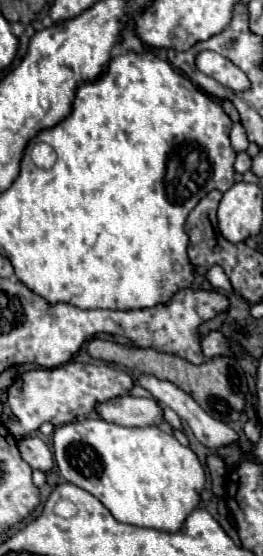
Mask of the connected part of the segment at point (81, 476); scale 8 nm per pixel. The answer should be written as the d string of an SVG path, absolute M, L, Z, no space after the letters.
M100 417L94 419L84 419L84 421L74 421L74 423L66 423L62 427L58 427L54 431L54 449L56 449L56 465L62 473L62 477L70 483L74 483L76 487L86 489L88 493L92 493L96 499L100 499L104 503L104 507L120 521L120 523L128 523L128 525L136 525L136 527L152 527L152 529L160 529L160 531L178 531L184 523L184 519L188 517L188 511L192 511L192 507L198 507L200 501L200 491L204 489L204 469L198 461L198 457L194 455L194 451L190 447L180 445L172 435L160 431L158 427L120 427L114 423L108 423Z

